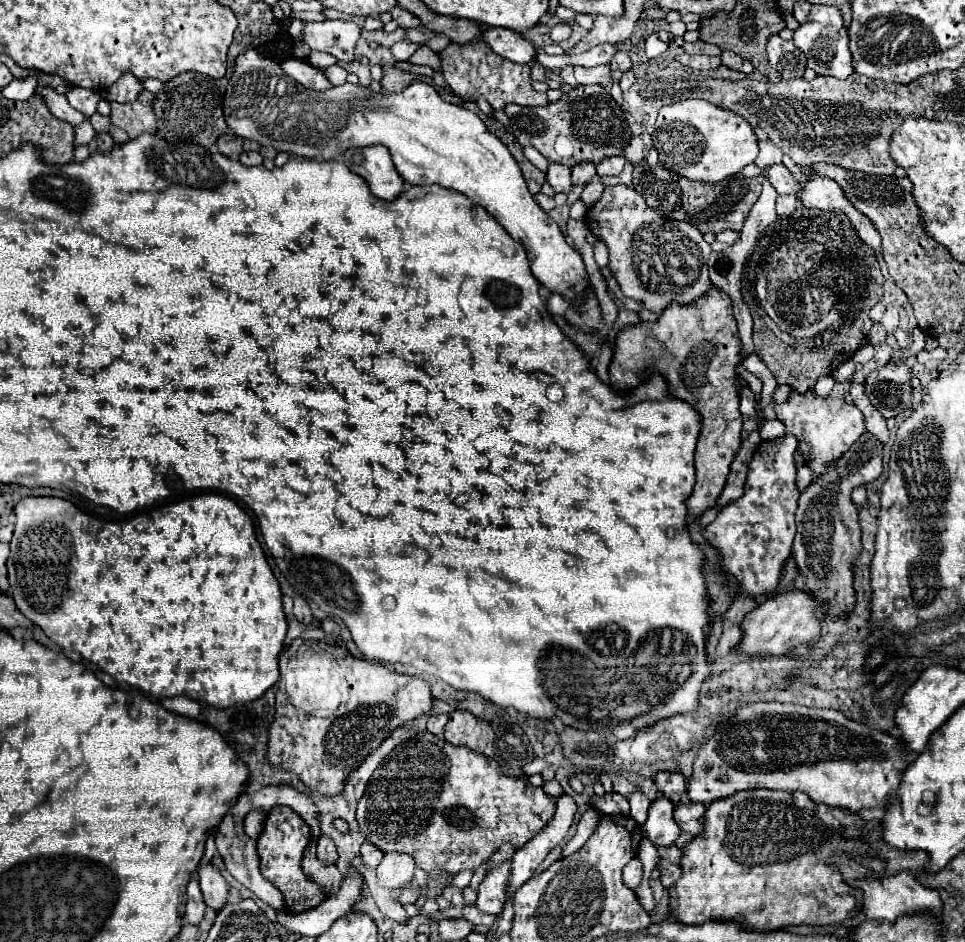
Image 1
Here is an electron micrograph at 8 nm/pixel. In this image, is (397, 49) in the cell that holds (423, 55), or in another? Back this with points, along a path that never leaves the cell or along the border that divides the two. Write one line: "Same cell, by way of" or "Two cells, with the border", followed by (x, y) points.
Two cells, with the border (409, 61), (410, 56), (412, 56), (412, 54), (414, 54), (414, 52), (421, 45)

